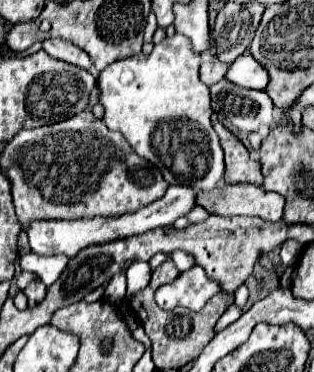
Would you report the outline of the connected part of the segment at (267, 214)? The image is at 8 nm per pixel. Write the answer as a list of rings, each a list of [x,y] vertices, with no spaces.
[[[254,183],[244,184],[224,184],[211,191],[198,191],[198,205],[206,207],[210,213],[218,211],[220,215],[244,215],[247,217],[262,217],[268,221],[278,221],[282,219],[282,209],[284,209],[284,199],[276,193],[268,193],[262,189],[262,185]]]

